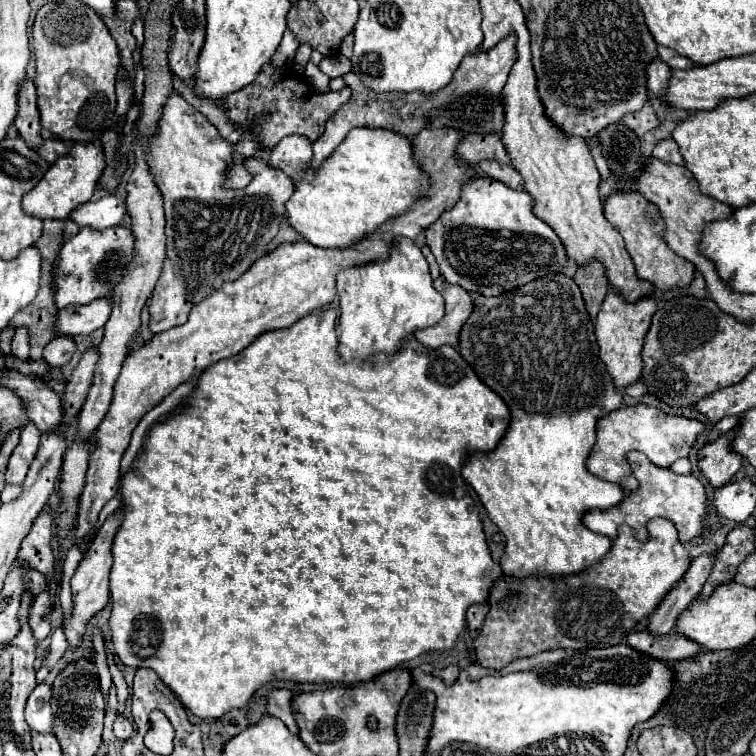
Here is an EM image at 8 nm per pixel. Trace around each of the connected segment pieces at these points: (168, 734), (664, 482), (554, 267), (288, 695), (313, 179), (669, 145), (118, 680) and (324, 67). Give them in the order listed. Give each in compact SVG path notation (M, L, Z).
M152 712L150 714L150 730L146 734L146 746L156 752L156 754L168 754L172 752L172 738L174 738L174 728L168 722L168 718L162 712Z
M628 452L628 462L634 470L634 476L640 480L640 488L636 492L630 492L628 498L610 510L604 512L588 512L584 516L584 524L596 532L596 534L604 534L608 538L616 538L618 536L618 528L624 524L630 524L632 528L636 528L636 536L638 540L648 540L648 520L654 520L656 516L668 518L676 524L680 540L682 542L690 542L692 538L700 536L704 532L706 526L706 518L708 518L708 500L706 500L706 492L704 486L698 478L694 478L692 474L688 476L680 476L676 472L672 472L670 468L658 468L656 464L652 464L642 452Z
M478 176L464 186L462 198L456 202L456 206L426 228L426 244L432 248L432 254L440 266L440 274L450 284L458 284L468 292L478 292L482 296L498 296L536 278L558 274L568 262L562 240L534 214L532 196L528 196L524 190L512 190L488 176Z
M282 688L282 690L274 690L268 696L268 712L276 718L280 718L290 730L292 734L298 736L298 724L294 720L294 710L292 710L292 692Z
M354 128L346 136L346 140L332 152L322 166L296 182L296 190L286 204L288 222L314 246L320 248L348 248L358 244L376 232L382 224L394 220L404 214L416 202L424 200L430 188L430 176L424 172L422 164L416 160L416 148L410 138L392 132L392 130L376 130L376 128Z
M662 140L654 146L654 152L652 152L654 158L658 160L664 160L664 162L670 162L670 164L684 164L680 152L678 152L678 144L674 140Z
M106 642L105 648L109 671L112 675L113 684L116 686L117 689L118 701L121 703L125 703L129 696L127 684L125 682L122 672L115 663L115 656L108 651Z
M330 56L320 62L320 70L330 78L338 78L338 76L344 76L346 72L350 72L352 66L350 66L350 60L344 56Z

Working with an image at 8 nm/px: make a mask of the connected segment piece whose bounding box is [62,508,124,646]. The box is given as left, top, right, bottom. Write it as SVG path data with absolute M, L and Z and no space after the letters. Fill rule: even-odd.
M118 508L114 512L114 516L110 516L102 528L98 530L96 538L92 540L92 544L88 546L88 552L82 554L82 562L80 566L76 568L74 576L72 576L72 598L74 598L74 610L72 610L72 616L68 620L64 620L62 628L64 628L64 634L68 638L68 642L72 646L78 646L84 630L86 630L86 622L98 612L102 610L108 600L110 600L110 568L112 568L112 540L116 536L116 532L120 530L120 522L124 518L124 510Z

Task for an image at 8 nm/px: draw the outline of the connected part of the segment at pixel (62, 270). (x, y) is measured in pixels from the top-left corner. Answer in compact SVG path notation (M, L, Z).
M112 226L104 230L80 228L76 236L68 238L60 248L58 276L56 276L56 294L54 302L58 308L90 304L96 298L110 296L114 284L120 282L128 262L134 258L134 236L126 226Z

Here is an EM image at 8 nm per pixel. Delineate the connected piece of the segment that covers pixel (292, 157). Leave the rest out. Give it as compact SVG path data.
M286 136L270 152L268 164L284 170L290 178L298 178L298 172L306 172L312 160L312 142L306 136Z

